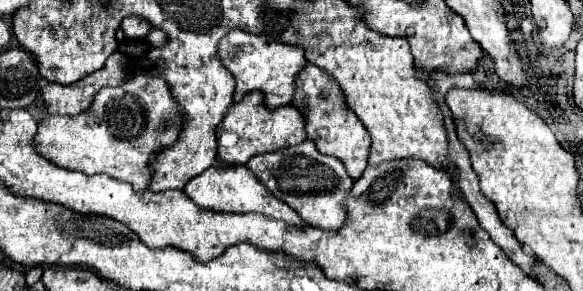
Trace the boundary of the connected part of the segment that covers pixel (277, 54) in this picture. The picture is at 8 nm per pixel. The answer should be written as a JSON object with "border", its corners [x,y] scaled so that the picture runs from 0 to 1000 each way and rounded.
{"border":[[[396,107],[396,120],[389,120],[389,134],[383,134],[376,162],[376,196],[407,271],[400,340],[413,340],[431,313],[448,313],[455,368],[461,381],[499,354],[499,326],[506,320],[506,258],[527,216],[520,168],[482,141],[458,148],[458,134],[444,134],[441,120],[431,120],[424,107]]]}

